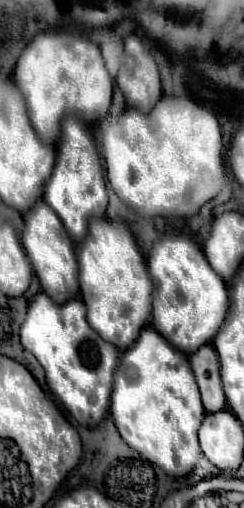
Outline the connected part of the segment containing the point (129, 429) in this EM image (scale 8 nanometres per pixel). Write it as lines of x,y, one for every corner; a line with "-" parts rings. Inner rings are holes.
152,327
142,329
140,337
128,347
114,375
110,403
112,419
120,437
140,453
148,463
158,465
170,477
188,475
198,461
198,427
204,419
204,407
194,373
186,355
170,347

